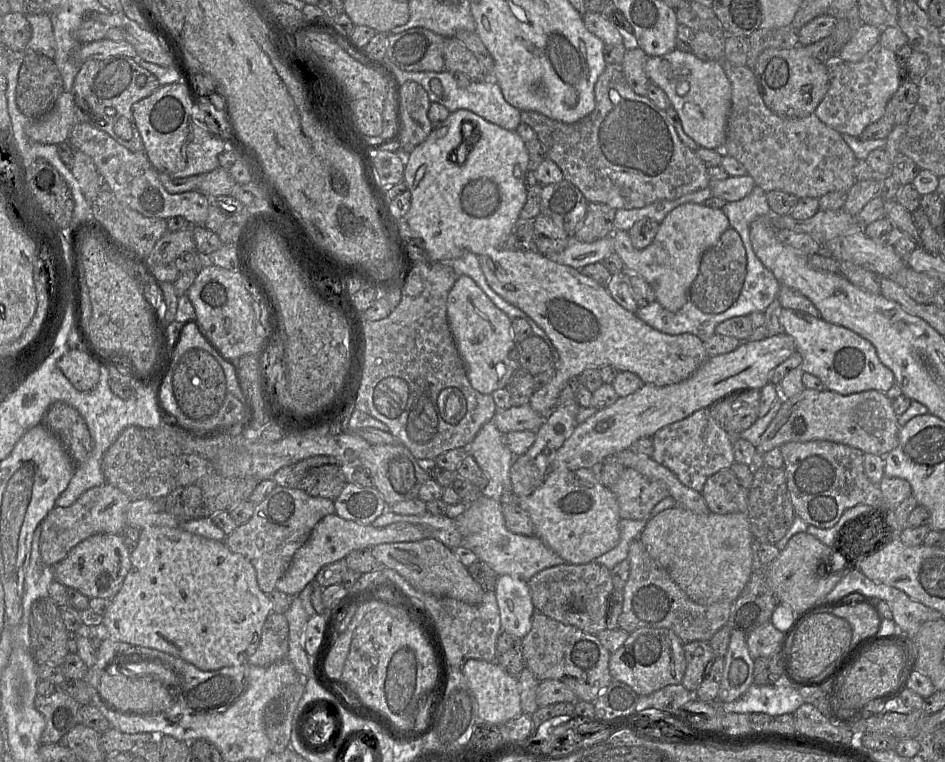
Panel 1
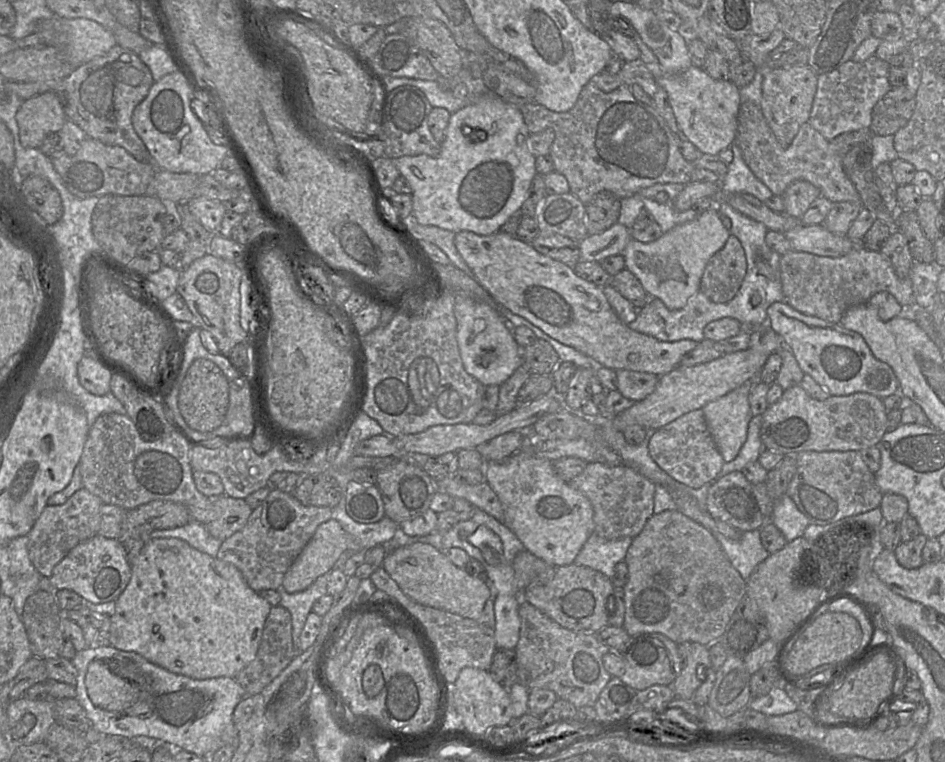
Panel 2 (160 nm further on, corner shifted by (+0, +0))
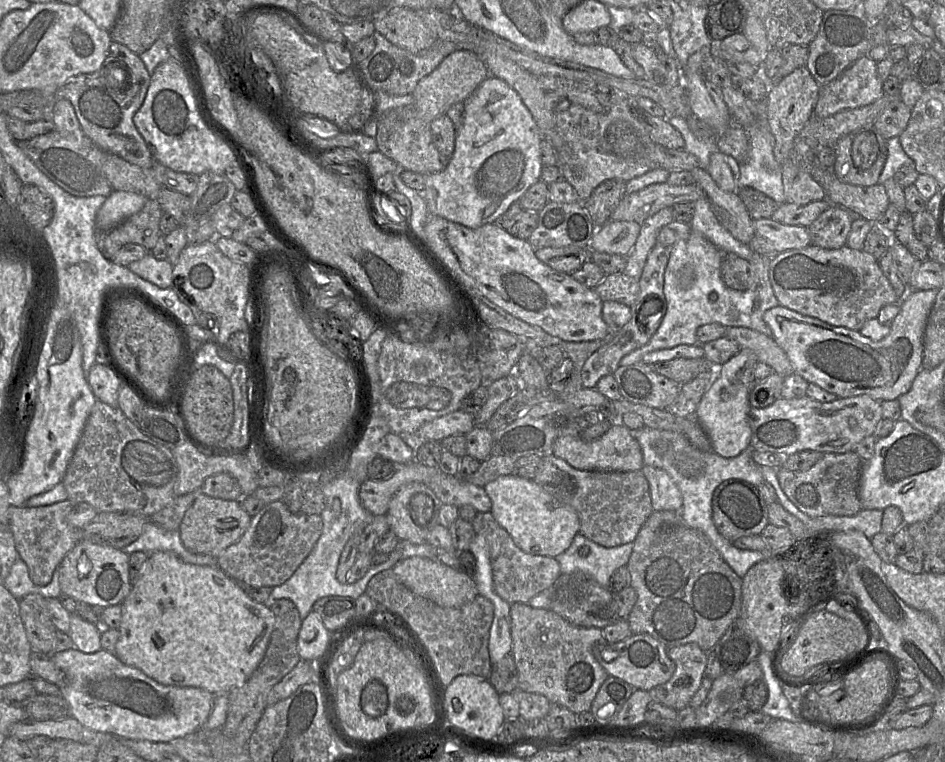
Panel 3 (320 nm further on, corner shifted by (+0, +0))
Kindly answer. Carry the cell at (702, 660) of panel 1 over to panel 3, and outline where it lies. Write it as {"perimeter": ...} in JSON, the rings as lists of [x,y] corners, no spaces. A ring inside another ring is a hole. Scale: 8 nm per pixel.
{"perimeter":[[[696,643],[668,647],[668,656],[675,664],[671,678],[652,690],[652,701],[680,710],[687,706],[699,689],[707,665],[707,652]]]}

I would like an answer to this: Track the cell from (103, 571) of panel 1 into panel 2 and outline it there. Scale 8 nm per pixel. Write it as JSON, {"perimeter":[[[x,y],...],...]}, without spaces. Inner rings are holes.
{"perimeter":[[[96,534],[95,536],[80,542],[54,567],[50,576],[52,590],[69,589],[86,601],[92,604],[104,603],[116,600],[126,588],[131,578],[131,564],[127,558],[127,553],[122,540],[111,539]]]}

